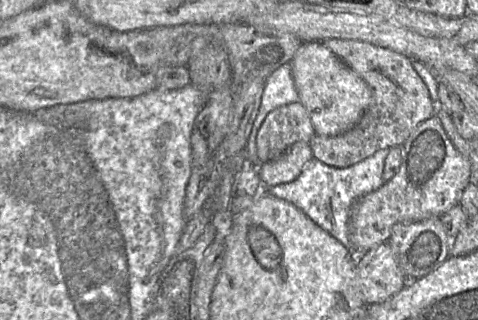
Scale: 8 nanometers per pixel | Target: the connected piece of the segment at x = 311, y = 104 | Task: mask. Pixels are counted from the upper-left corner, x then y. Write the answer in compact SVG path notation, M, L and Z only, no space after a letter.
M303 42L289 62L299 95L315 134L336 136L352 128L371 100L367 83L323 42Z

